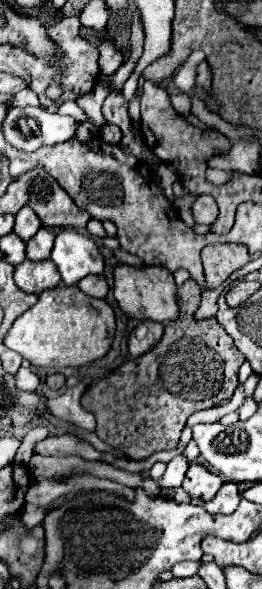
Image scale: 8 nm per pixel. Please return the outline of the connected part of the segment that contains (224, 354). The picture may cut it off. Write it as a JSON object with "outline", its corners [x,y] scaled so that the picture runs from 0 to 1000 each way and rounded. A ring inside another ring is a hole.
{"outline":[[[733,472],[679,489],[679,509],[687,540],[634,550],[611,584],[473,615],[412,645],[382,645],[313,672],[313,689],[366,706],[374,744],[504,781],[550,781],[603,764],[672,761],[679,737],[740,699],[847,686],[908,659],[908,625],[939,604],[916,601],[824,540],[740,540],[748,520],[763,520],[763,486]]]}

